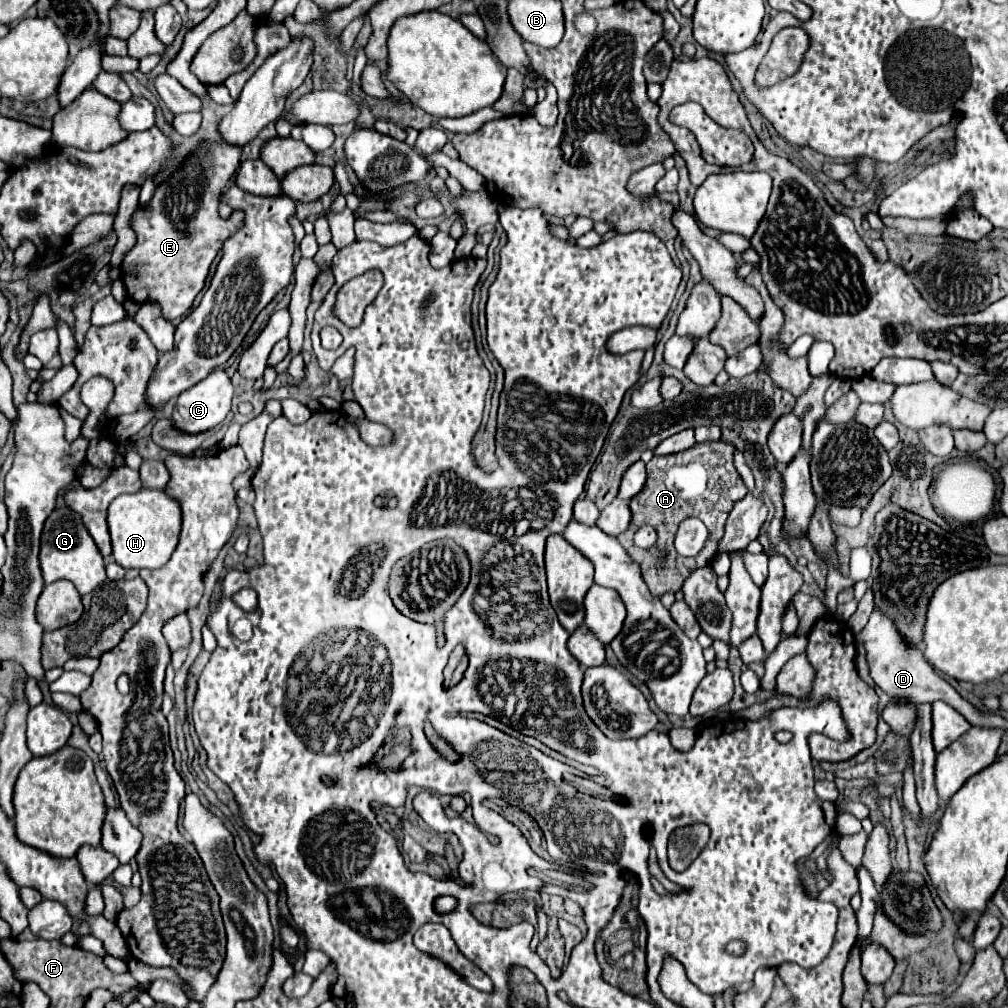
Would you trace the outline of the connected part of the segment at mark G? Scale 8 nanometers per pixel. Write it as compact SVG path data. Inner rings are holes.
M59 507L47 517L43 533L41 533L39 565L41 565L41 575L43 575L45 583L67 579L75 585L75 589L81 595L91 593L99 583L105 581L103 557L97 549L95 541L91 539L89 531L81 523L81 517L69 507Z

